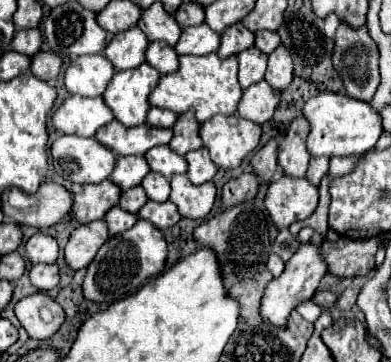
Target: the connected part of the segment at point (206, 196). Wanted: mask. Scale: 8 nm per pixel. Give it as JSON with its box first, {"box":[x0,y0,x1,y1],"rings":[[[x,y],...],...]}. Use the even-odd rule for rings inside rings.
{"box":[170,174,216,218],"rings":[[[186,174],[174,176],[170,180],[172,194],[170,200],[178,206],[180,214],[186,218],[204,218],[216,200],[216,186],[214,182],[204,182],[200,186],[194,186]]]}

